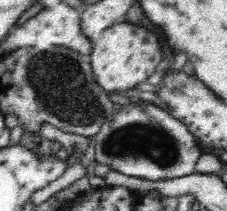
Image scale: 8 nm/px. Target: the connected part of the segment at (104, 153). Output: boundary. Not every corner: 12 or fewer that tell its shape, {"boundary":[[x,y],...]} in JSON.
{"boundary":[[158,102],[117,105],[95,161],[129,177],[185,177],[201,157]]}

